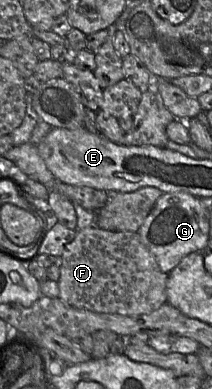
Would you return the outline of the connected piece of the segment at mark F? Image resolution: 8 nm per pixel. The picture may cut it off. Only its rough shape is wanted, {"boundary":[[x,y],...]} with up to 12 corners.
{"boundary":[[78,230],[60,257],[59,298],[148,314],[167,302],[139,232]]}

